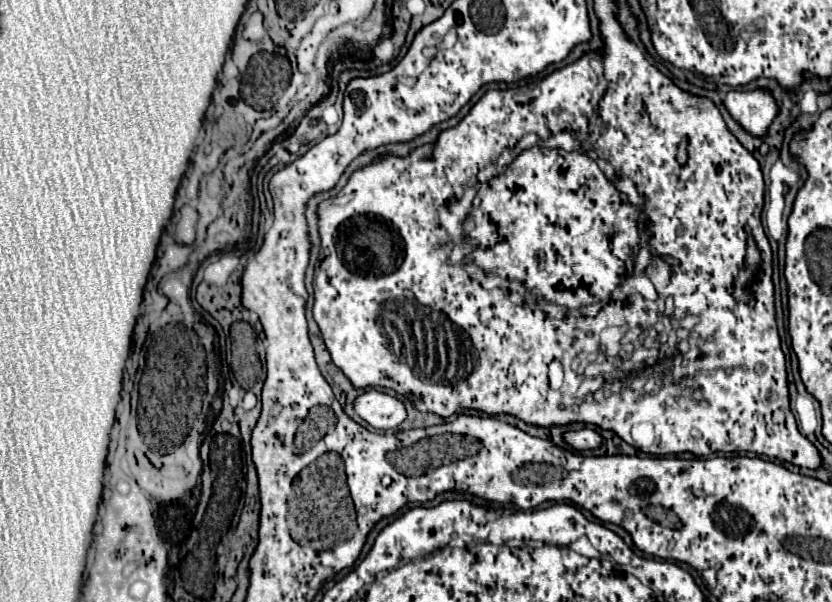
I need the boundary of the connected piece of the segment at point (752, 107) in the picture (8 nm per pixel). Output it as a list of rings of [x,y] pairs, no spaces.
[[[732,89],[724,97],[724,107],[734,121],[752,137],[766,137],[772,119],[778,113],[778,105],[766,91],[738,91]]]

